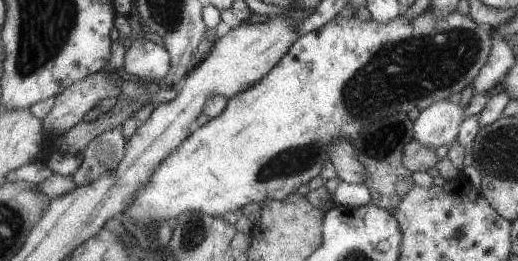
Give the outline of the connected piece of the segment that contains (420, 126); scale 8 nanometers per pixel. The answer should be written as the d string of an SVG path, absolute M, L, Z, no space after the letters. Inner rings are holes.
M495 87L482 95L473 94L465 108L458 106L455 99L438 100L437 103L430 104L419 111L416 120L412 122L413 139L433 150L441 145L450 146L463 119L481 113L489 97L499 91L500 88Z

